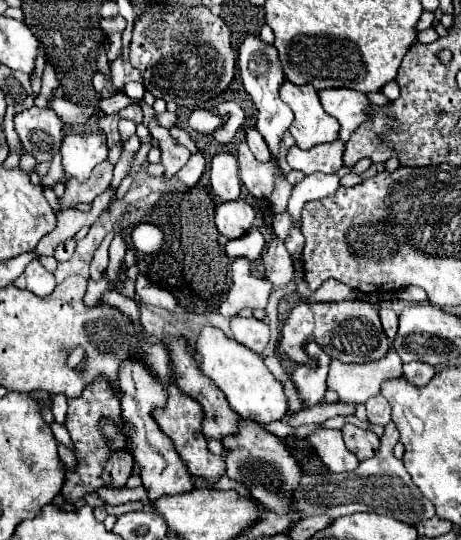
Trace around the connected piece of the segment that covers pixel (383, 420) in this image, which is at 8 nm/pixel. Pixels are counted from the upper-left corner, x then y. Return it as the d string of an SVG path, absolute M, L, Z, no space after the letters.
M372 396L366 402L366 412L368 412L368 420L374 424L384 426L390 422L390 406L384 396Z

